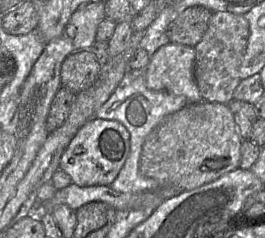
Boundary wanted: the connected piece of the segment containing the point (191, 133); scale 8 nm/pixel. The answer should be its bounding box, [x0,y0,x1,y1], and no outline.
[139,101,241,191]

